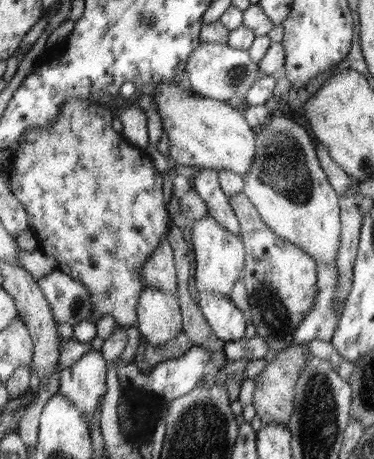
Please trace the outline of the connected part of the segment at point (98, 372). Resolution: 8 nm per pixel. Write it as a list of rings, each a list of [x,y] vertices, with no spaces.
[[[89,348],[79,361],[69,367],[61,368],[59,373],[60,386],[58,392],[73,400],[85,411],[87,422],[102,403],[106,394],[106,371],[108,361],[101,351]]]

